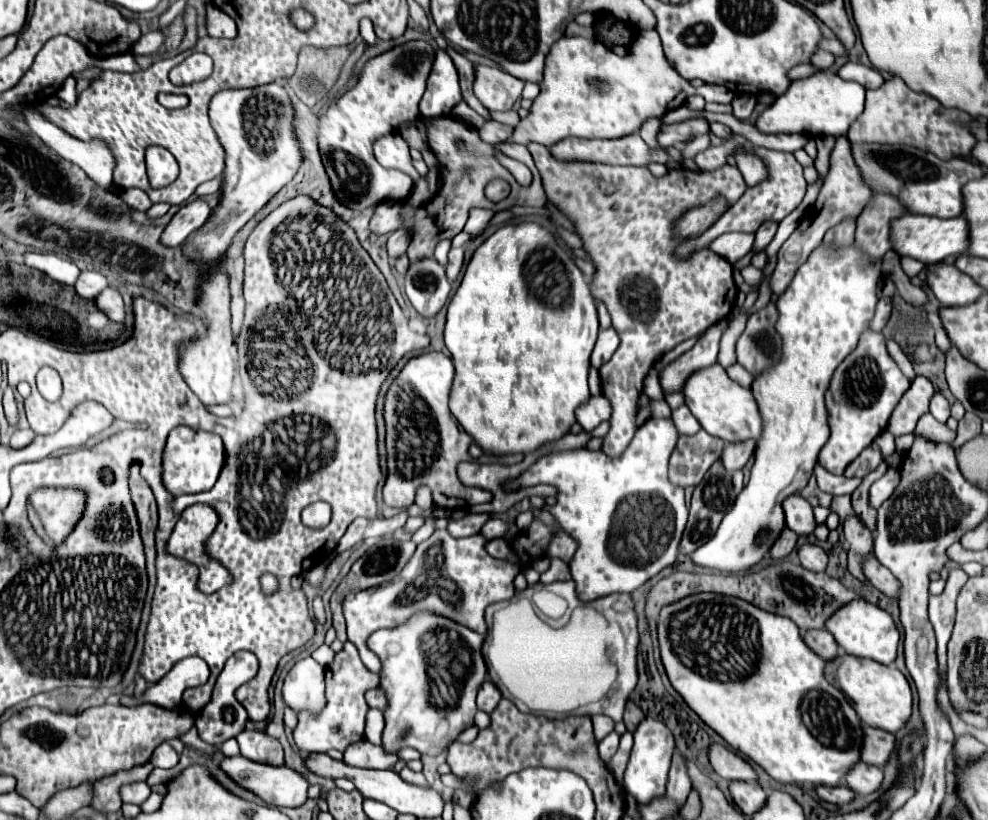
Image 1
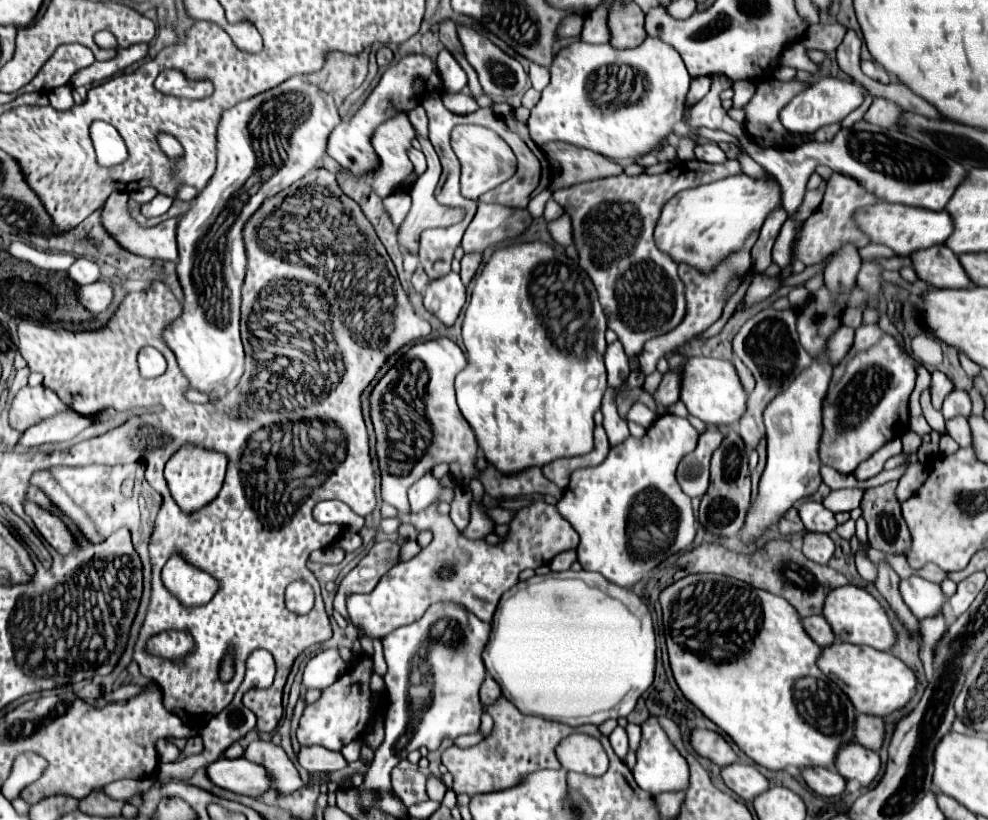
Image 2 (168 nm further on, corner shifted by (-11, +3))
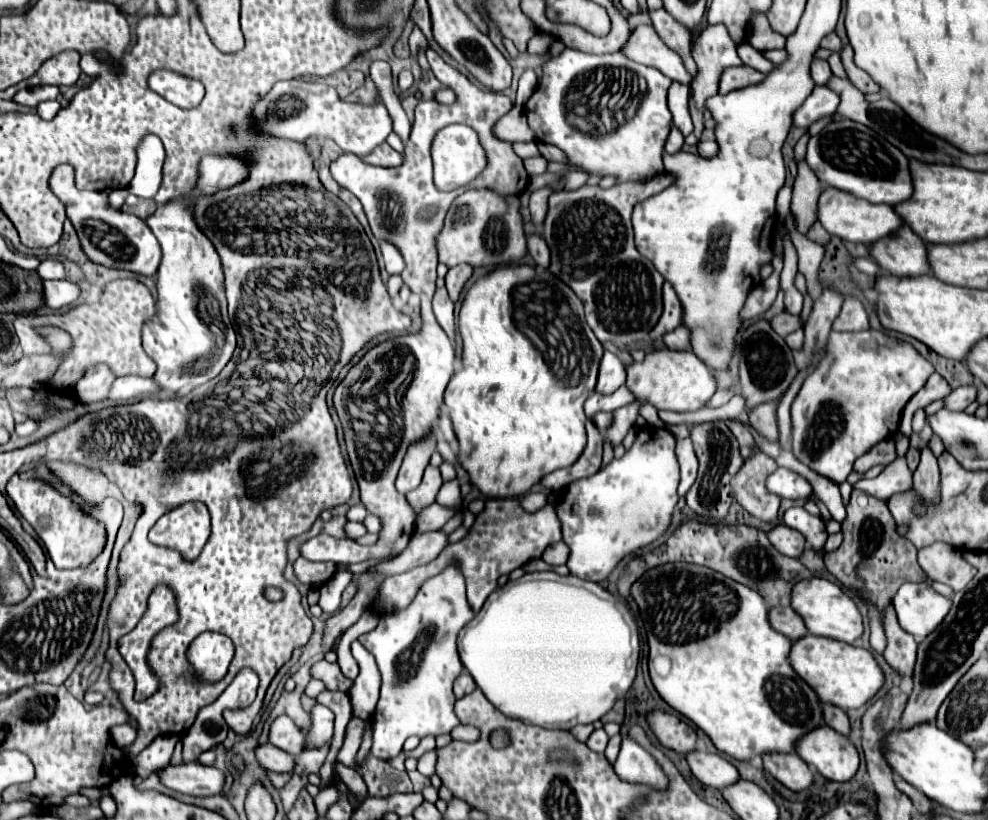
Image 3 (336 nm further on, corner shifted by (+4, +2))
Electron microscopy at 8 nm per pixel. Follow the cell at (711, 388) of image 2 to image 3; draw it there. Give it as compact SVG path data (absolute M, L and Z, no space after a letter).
M654 349L646 353L644 361L630 363L626 373L626 387L632 391L632 395L642 403L654 405L656 409L696 411L716 393L716 377L692 351Z

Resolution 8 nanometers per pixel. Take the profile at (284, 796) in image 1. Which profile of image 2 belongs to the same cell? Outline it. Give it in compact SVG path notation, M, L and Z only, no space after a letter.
M245 756L229 760L219 758L207 766L207 776L217 786L245 796L261 796L273 788L273 776L265 766L259 766Z

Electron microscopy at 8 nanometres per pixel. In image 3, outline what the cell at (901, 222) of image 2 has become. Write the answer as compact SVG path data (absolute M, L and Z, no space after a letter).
M824 187L820 197L818 197L818 217L822 217L822 227L830 235L838 235L840 239L846 241L856 241L856 243L874 243L886 235L892 235L898 231L904 221L900 215L894 213L894 207L888 205L872 205L864 199L858 199L850 193L844 193L834 187Z

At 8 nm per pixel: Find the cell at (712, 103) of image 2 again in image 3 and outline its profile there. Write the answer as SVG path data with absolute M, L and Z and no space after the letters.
M722 23L708 25L700 33L696 47L692 47L692 53L698 63L698 77L692 81L694 101L696 107L704 107L706 97L718 93L716 83L720 77L720 67L742 65L742 61L736 53L736 43Z

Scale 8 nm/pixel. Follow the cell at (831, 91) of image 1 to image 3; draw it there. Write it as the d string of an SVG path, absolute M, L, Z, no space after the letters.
M824 85L814 87L810 97L794 113L794 125L796 127L810 127L814 121L836 113L838 103L840 103L840 97L834 91L830 91L828 87L824 87Z

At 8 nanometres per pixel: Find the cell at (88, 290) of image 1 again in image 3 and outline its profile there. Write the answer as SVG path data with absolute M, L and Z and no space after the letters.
M42 259L38 269L36 269L36 273L42 279L64 279L66 277L64 265L58 259Z

